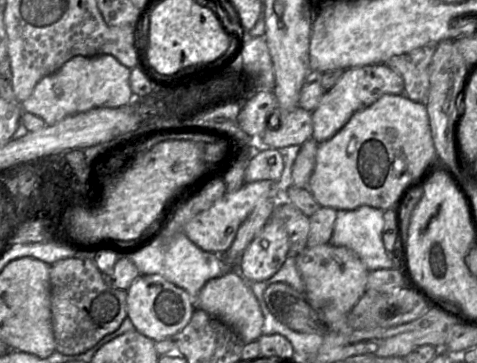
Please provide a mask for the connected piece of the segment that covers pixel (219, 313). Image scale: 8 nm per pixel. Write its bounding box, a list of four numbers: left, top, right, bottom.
[195,263,264,345]

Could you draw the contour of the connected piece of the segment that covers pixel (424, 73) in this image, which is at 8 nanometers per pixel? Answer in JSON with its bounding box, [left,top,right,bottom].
[385,45,437,103]

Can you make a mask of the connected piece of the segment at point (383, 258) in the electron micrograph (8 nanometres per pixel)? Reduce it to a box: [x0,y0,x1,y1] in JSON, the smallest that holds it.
[331,206,391,271]

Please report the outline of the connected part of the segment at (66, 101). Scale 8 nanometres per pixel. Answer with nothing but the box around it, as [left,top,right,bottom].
[21,55,135,126]

